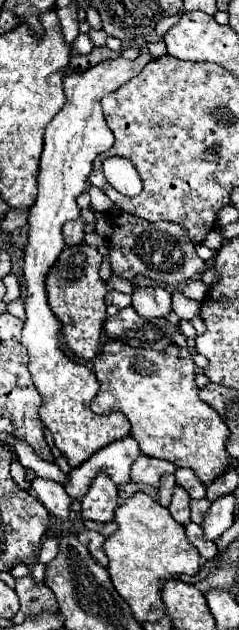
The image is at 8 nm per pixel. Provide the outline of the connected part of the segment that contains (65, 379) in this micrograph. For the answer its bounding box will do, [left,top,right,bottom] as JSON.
[20,48,152,468]

